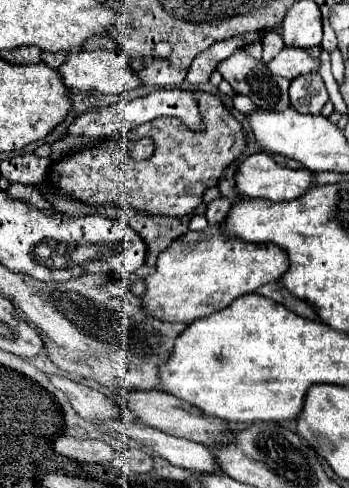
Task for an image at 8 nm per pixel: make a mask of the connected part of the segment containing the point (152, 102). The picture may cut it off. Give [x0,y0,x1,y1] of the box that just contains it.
[66,89,202,139]

